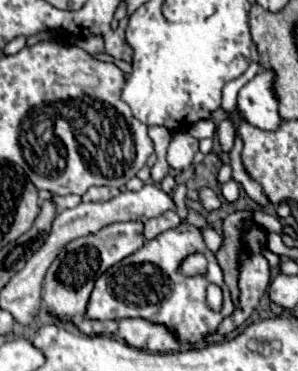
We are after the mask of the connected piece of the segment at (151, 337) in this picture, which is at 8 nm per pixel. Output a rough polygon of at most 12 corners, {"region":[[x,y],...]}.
{"region":[[124,318],[118,336],[148,352],[178,352],[182,342],[164,324]]}

